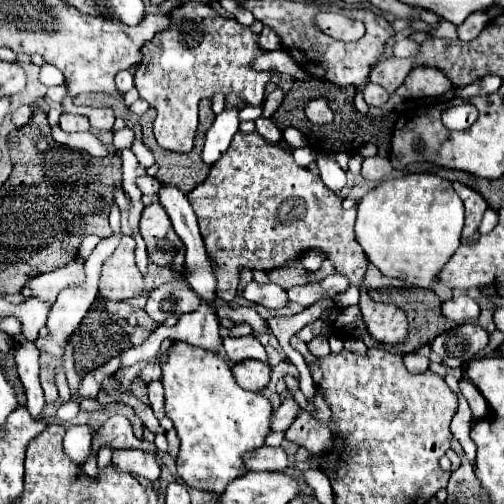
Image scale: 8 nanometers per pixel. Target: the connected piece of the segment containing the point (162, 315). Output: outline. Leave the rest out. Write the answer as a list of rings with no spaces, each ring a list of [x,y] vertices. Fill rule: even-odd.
[[[180,278],[174,282],[168,282],[156,290],[150,292],[148,302],[144,306],[146,314],[158,322],[164,324],[168,316],[182,316],[186,312],[192,312],[200,306],[198,296],[192,288],[188,288]]]

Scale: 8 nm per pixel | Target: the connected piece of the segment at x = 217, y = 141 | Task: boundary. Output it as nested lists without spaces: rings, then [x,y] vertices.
[[[230,92],[226,96],[224,110],[216,116],[212,128],[206,134],[206,142],[204,142],[204,150],[202,150],[202,162],[204,164],[212,166],[228,150],[234,134],[238,132],[238,124],[240,124],[238,114],[244,106],[246,106],[246,102],[240,94]]]

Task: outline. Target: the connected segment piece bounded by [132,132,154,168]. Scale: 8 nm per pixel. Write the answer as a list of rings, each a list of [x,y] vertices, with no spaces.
[[[134,132],[134,134],[136,134],[136,142],[134,142],[134,146],[132,146],[132,152],[136,154],[138,162],[140,162],[144,168],[150,168],[150,166],[154,164],[154,156],[152,156],[152,152],[140,142],[140,132]]]

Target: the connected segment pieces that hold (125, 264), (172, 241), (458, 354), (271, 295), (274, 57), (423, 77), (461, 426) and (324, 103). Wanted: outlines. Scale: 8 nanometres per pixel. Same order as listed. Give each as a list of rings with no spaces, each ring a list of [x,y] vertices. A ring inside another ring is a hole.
[[[124,236],[120,246],[104,260],[98,290],[108,300],[128,300],[144,294],[144,276],[134,260],[134,240]]]
[[[160,204],[144,208],[140,232],[146,240],[148,256],[156,266],[168,266],[182,246],[182,240],[172,230],[172,222],[168,222],[168,214]]]
[[[466,324],[440,334],[430,344],[430,348],[442,358],[446,366],[458,368],[462,364],[468,364],[478,350],[486,348],[486,344],[488,344],[488,332],[480,326]]]
[[[250,282],[244,290],[244,298],[248,302],[254,302],[254,304],[260,304],[260,306],[266,306],[266,308],[274,308],[274,310],[280,310],[280,308],[288,306],[286,290],[282,290],[276,284],[260,286],[258,282]]]
[[[272,50],[272,52],[264,52],[264,54],[260,54],[258,58],[254,58],[252,62],[250,62],[250,66],[254,68],[254,70],[272,70],[272,72],[282,72],[282,74],[290,74],[290,76],[294,76],[294,78],[298,78],[298,80],[302,80],[302,78],[310,78],[310,74],[304,74],[304,70],[300,70],[298,66],[296,66],[296,62],[292,62],[292,56],[290,54],[286,54],[286,50]]]
[[[418,66],[418,68],[410,70],[404,84],[398,88],[398,96],[402,100],[436,98],[436,96],[442,96],[444,92],[448,92],[450,86],[452,86],[452,82],[446,78],[446,74],[442,70]]]
[[[458,392],[458,402],[460,402],[460,406],[458,406],[456,416],[452,418],[450,430],[452,430],[454,438],[460,442],[464,454],[468,456],[468,460],[474,462],[474,458],[476,458],[476,446],[474,446],[474,442],[470,438],[470,428],[472,428],[472,420],[474,420],[472,418],[472,410],[470,410],[466,398],[462,396],[462,392]]]
[[[316,98],[316,100],[310,100],[304,108],[304,114],[310,122],[314,124],[328,124],[334,119],[334,114],[331,111],[328,100],[326,98]]]

